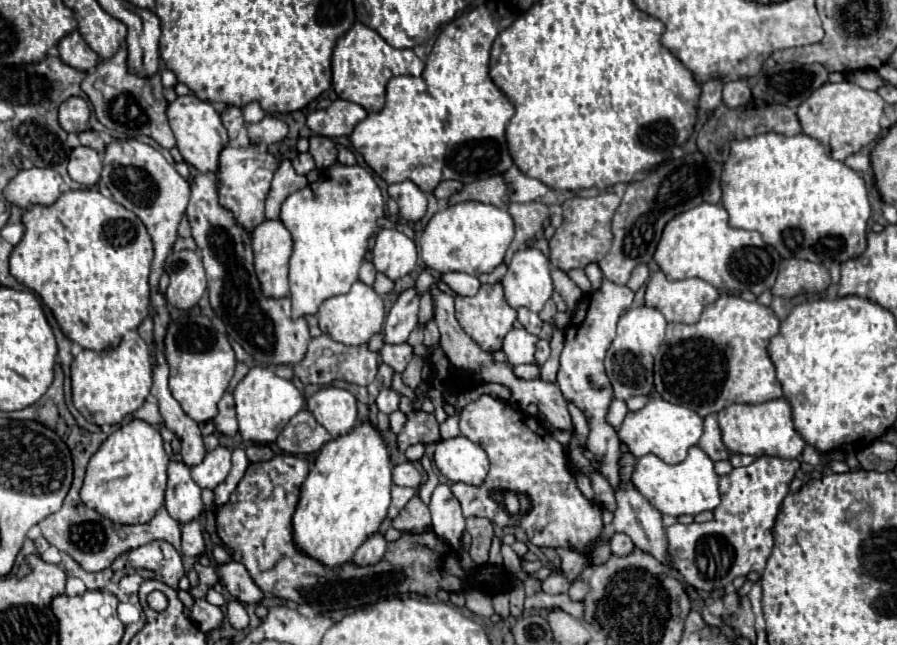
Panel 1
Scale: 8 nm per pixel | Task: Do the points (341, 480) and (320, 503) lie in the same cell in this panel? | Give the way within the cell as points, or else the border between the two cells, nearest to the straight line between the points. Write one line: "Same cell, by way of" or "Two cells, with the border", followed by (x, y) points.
Same cell, by way of (328, 493)

